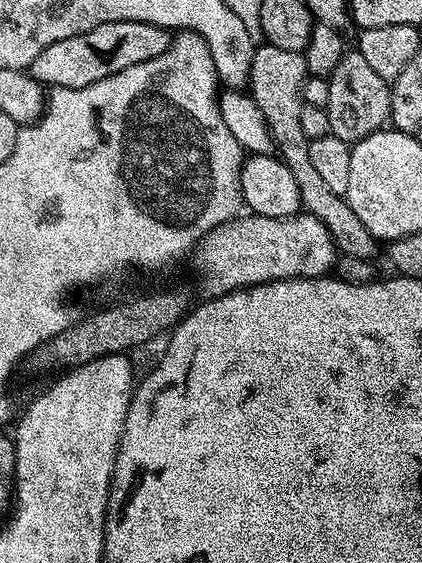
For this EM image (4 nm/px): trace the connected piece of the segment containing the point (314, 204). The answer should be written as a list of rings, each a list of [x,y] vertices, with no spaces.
[[[262,43],[253,53],[251,62],[251,74],[249,75],[248,95],[257,104],[257,109],[265,116],[265,122],[269,126],[269,132],[273,135],[273,147],[276,155],[295,174],[295,183],[299,186],[302,209],[308,215],[314,216],[327,228],[333,236],[333,243],[350,256],[357,252],[357,248],[363,249],[363,259],[373,260],[376,257],[378,241],[373,239],[368,230],[355,218],[351,206],[345,203],[342,197],[337,196],[323,183],[323,178],[316,172],[315,166],[309,161],[309,139],[303,134],[299,126],[299,110],[303,103],[301,91],[307,79],[305,58],[302,53],[291,50],[279,50],[274,44]]]

